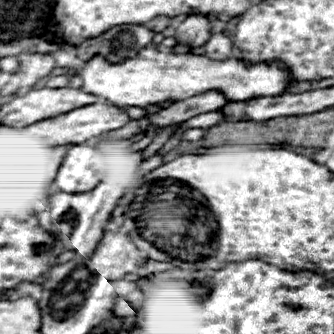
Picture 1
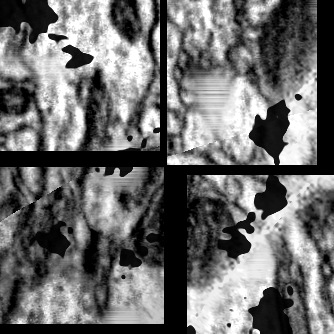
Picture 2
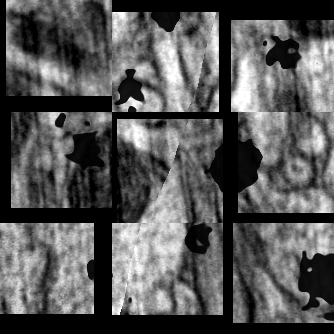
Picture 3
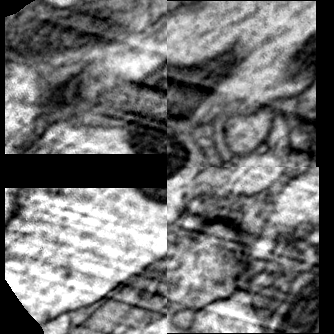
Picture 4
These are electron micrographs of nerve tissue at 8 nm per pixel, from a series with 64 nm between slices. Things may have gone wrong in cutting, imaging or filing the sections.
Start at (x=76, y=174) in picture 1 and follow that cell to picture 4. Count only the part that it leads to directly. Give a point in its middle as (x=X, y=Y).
(x=243, y=135)

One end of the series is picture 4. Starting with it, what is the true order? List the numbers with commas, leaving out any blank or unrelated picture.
4, 2, 3, 1

